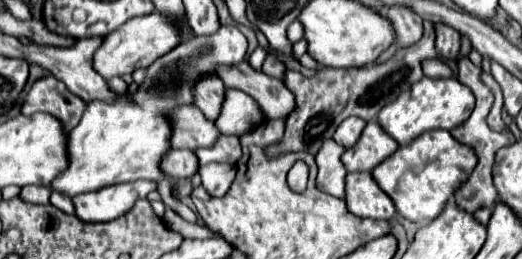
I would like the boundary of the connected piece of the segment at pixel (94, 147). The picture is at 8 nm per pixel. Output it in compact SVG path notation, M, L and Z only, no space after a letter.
M234 24L220 26L210 36L192 36L168 54L156 58L148 70L146 80L136 92L126 92L112 102L88 102L80 124L68 134L70 166L52 182L52 190L68 196L80 192L100 190L134 180L152 180L162 196L162 202L178 212L188 222L196 222L196 214L180 200L172 198L172 178L162 170L162 158L170 146L170 118L168 114L184 104L194 104L194 86L200 74L214 74L218 66L236 66L246 58L248 42Z

